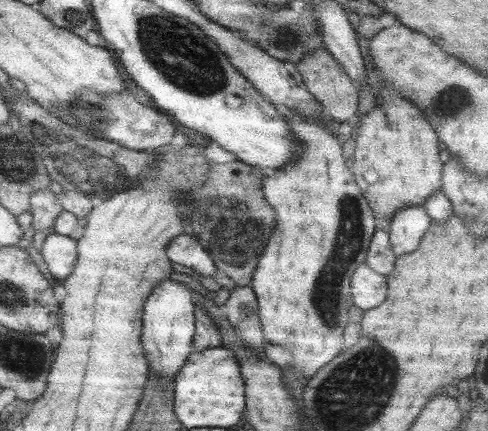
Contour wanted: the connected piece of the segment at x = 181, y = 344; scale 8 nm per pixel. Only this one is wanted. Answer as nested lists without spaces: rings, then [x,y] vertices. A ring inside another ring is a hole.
[[[163,280],[163,284],[155,286],[155,290],[145,300],[141,314],[143,314],[139,336],[141,352],[149,364],[149,374],[157,378],[157,386],[161,388],[161,392],[165,392],[167,388],[173,386],[173,378],[179,374],[179,370],[187,362],[187,356],[193,352],[191,348],[191,340],[195,334],[193,292],[171,280]]]

